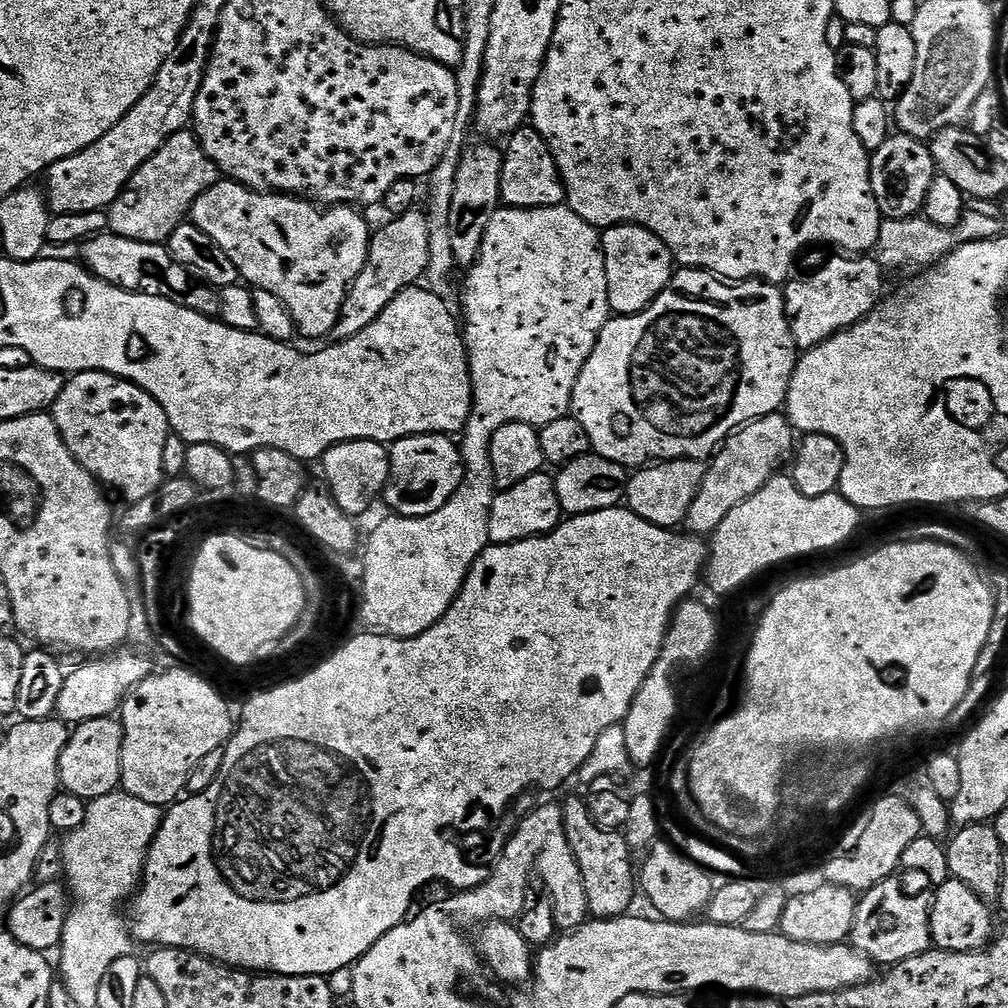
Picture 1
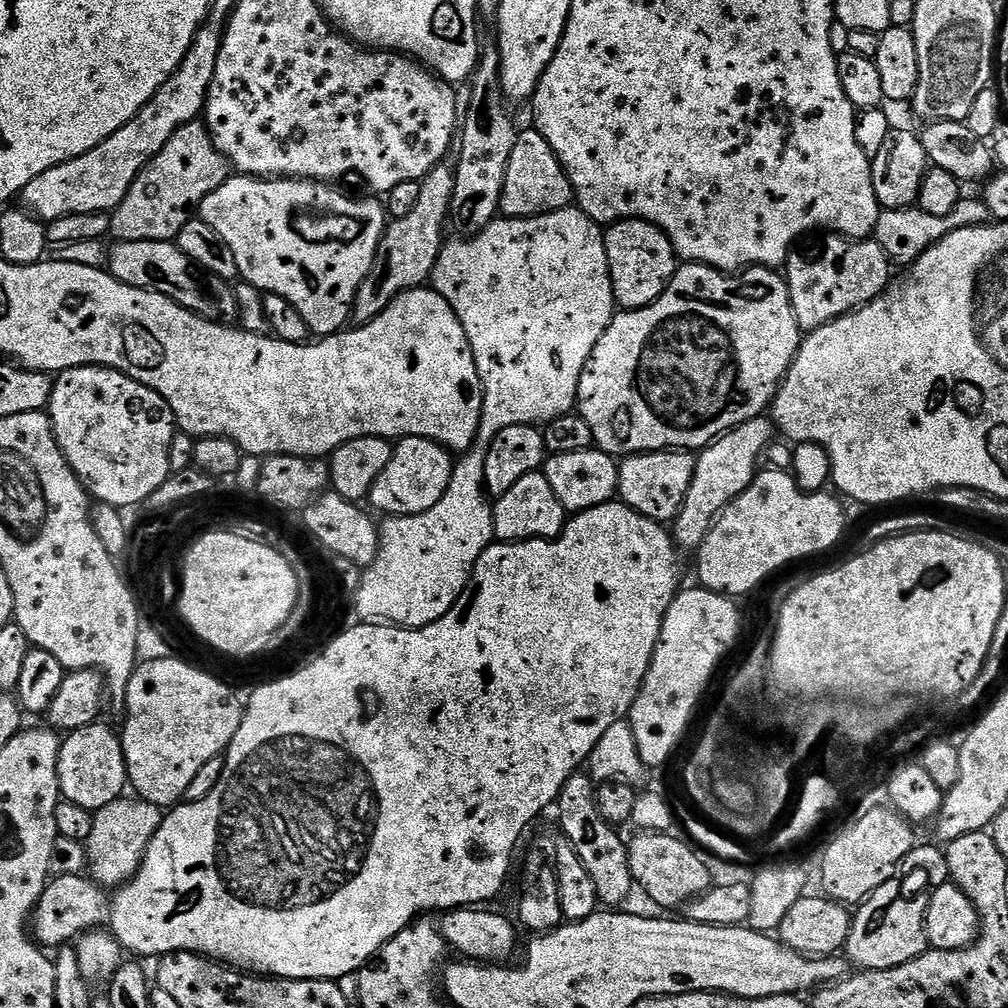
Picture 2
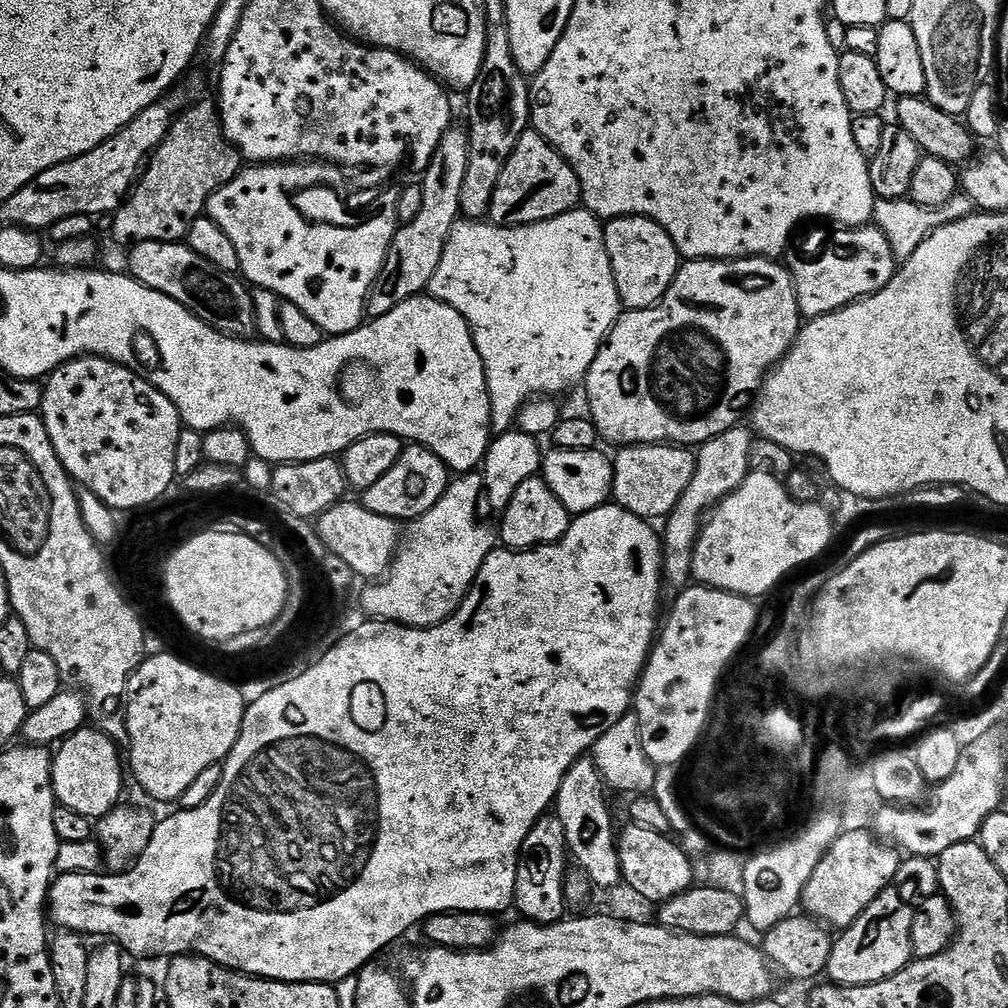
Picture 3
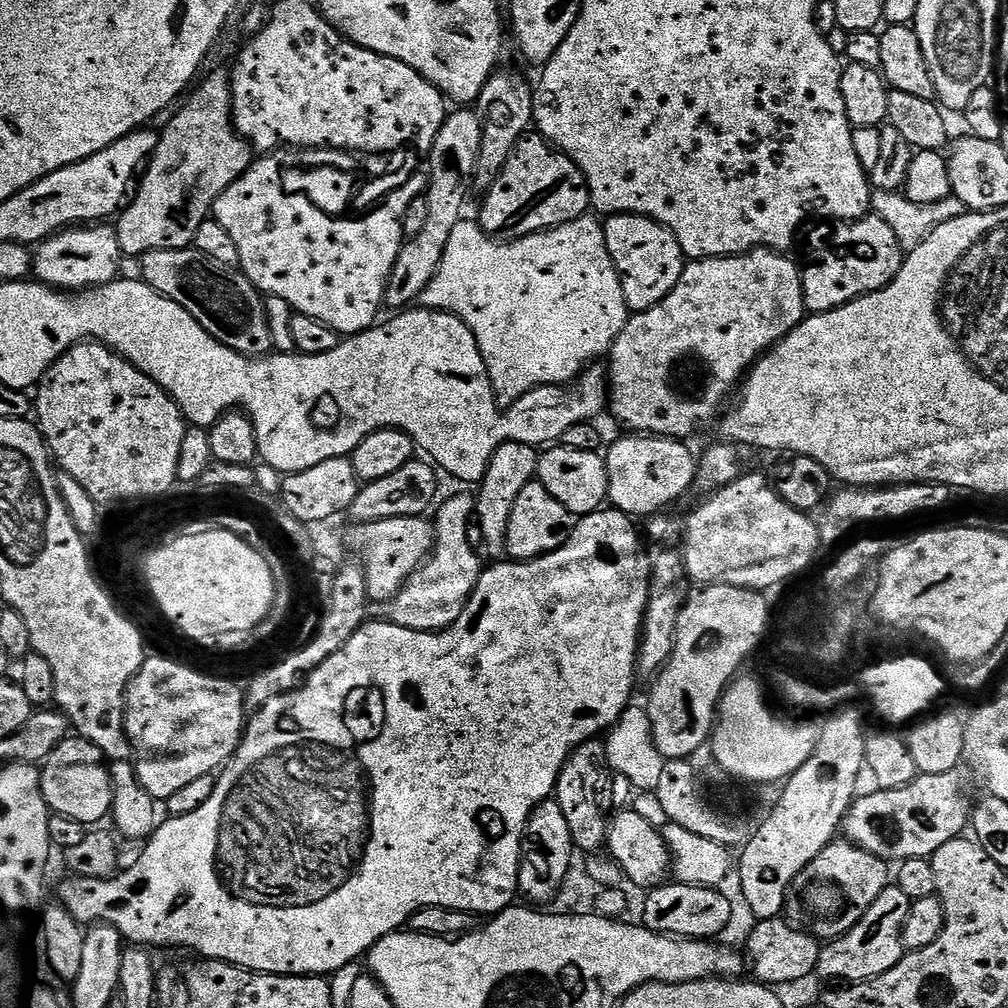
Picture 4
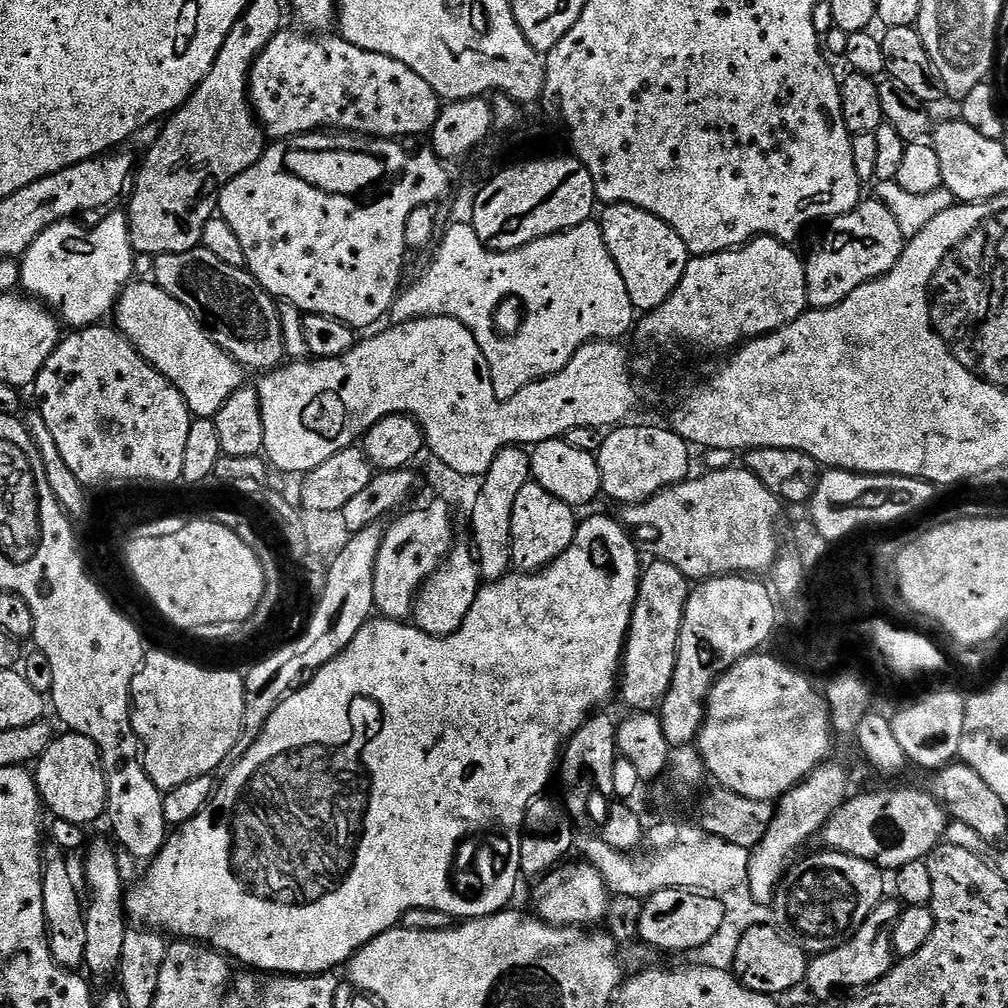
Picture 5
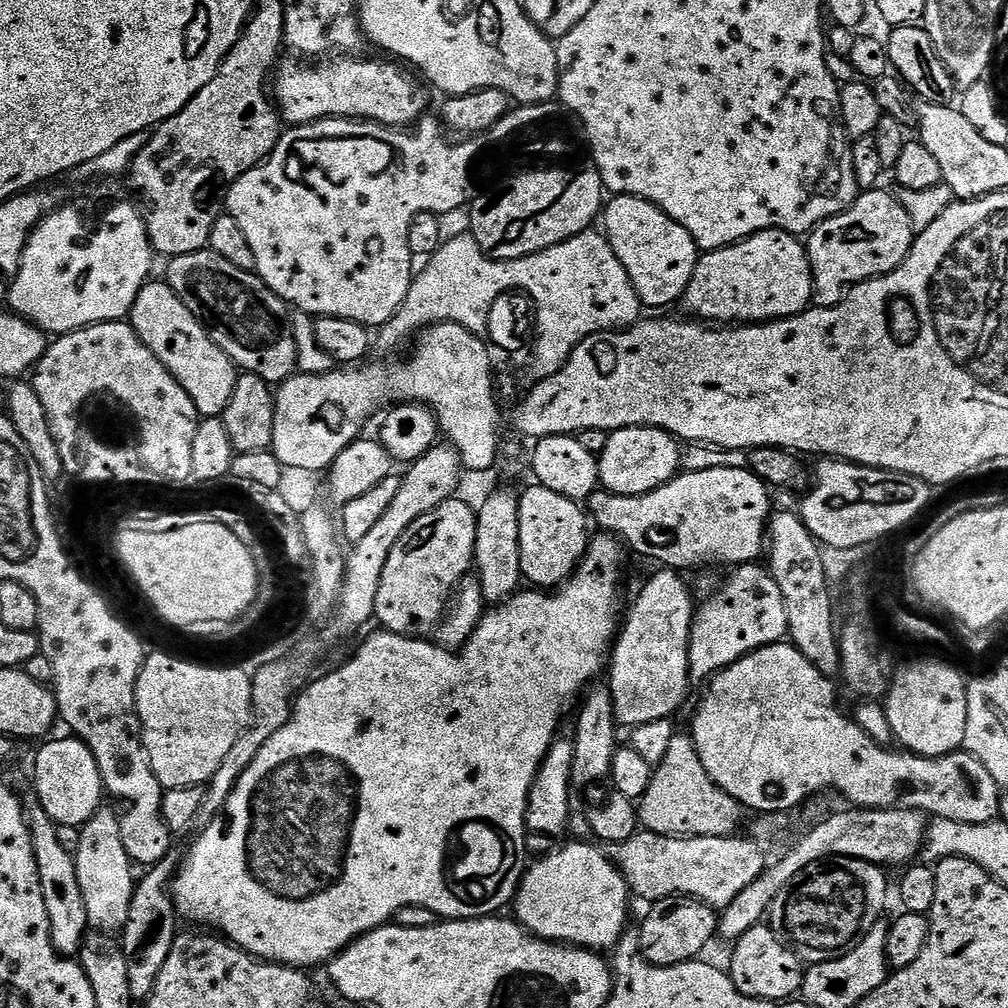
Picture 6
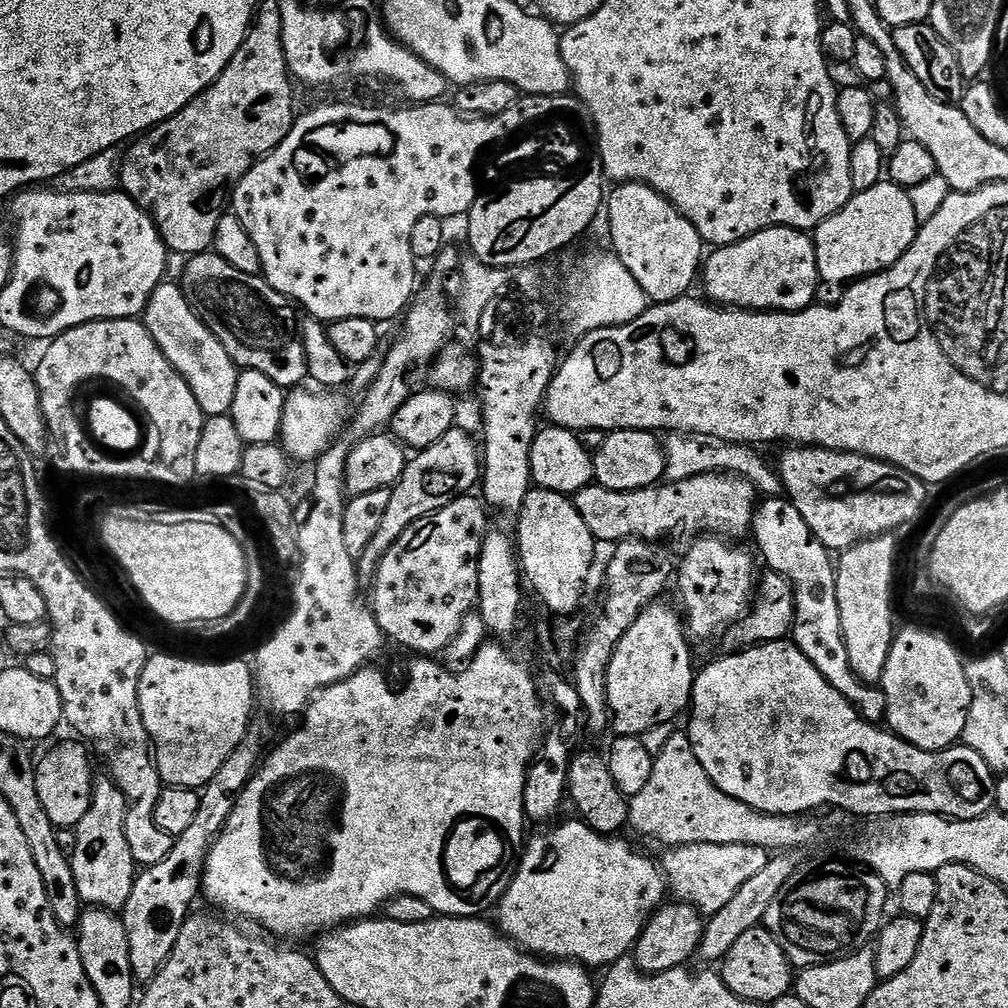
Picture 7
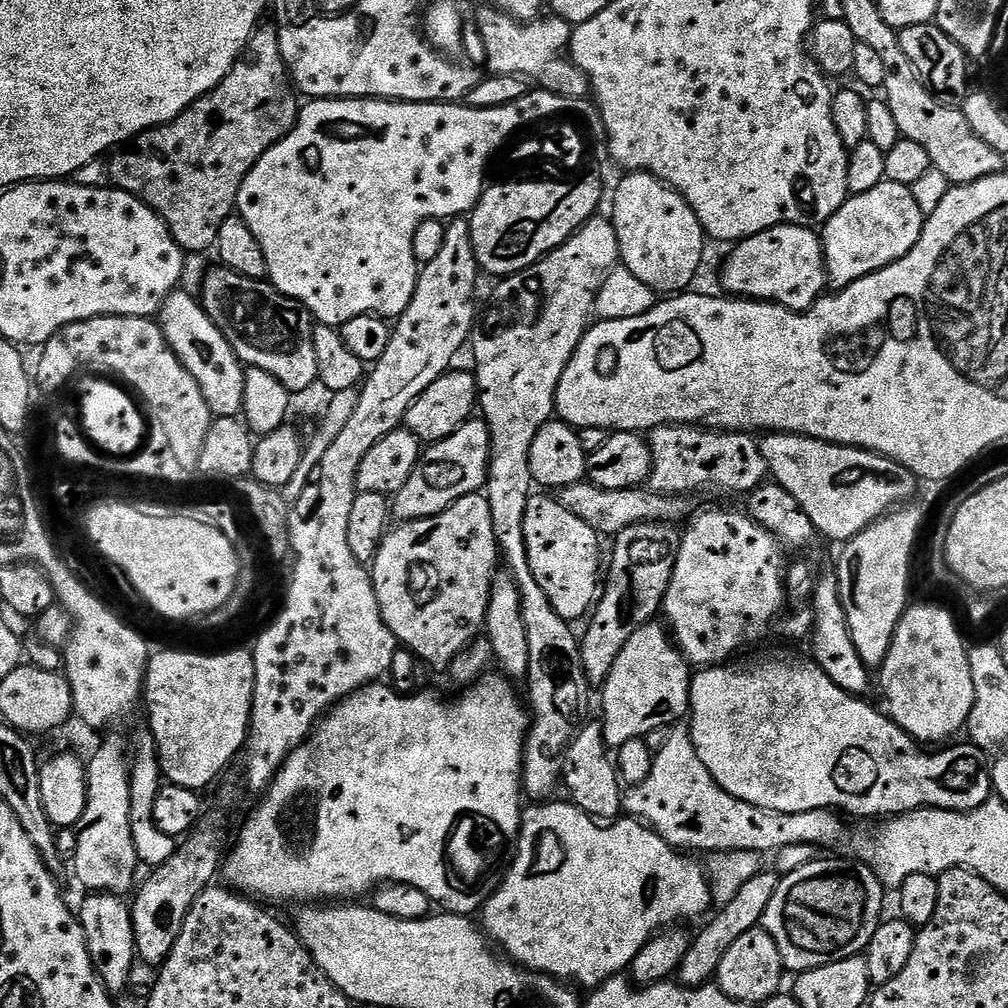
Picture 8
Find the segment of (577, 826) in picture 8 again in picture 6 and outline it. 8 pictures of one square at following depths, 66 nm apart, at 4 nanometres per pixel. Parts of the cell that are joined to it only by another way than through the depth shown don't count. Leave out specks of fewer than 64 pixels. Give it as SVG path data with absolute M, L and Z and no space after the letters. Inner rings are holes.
M592 842L569 843L553 847L527 865L514 897L515 919L542 940L593 950L615 949L628 924L627 880L603 847Z

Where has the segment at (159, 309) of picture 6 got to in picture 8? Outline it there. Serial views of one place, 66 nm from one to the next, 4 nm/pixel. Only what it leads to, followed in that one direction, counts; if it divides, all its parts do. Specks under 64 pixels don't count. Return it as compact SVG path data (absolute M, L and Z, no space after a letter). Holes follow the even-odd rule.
M174 290L164 300L158 313L158 323L174 354L194 374L194 382L202 390L202 398L210 406L213 417L240 416L244 407L244 370L230 342L212 325L204 313L204 305L195 295Z

